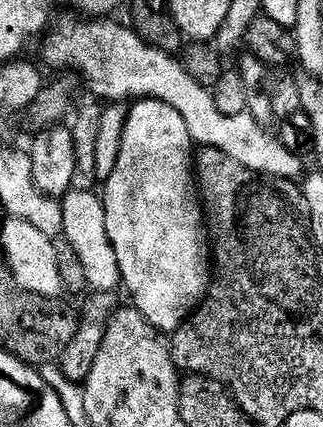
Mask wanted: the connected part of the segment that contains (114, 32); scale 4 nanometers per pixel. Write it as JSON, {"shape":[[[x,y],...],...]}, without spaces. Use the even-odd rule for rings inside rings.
{"shape":[[[66,17],[69,18],[57,30],[54,28],[48,34],[49,42],[42,47],[41,53],[51,68],[69,68],[71,72],[78,73],[89,84],[90,91],[102,97],[97,99],[105,103],[125,103],[128,97],[162,101],[183,115],[183,123],[187,123],[187,131],[198,146],[231,155],[235,163],[247,167],[255,175],[269,179],[297,179],[297,176],[302,176],[302,158],[291,155],[291,151],[287,151],[287,147],[283,147],[274,134],[272,137],[272,132],[257,123],[249,112],[223,115],[223,111],[215,107],[212,92],[195,83],[174,54],[151,47],[128,24],[116,25],[113,19]]]}

